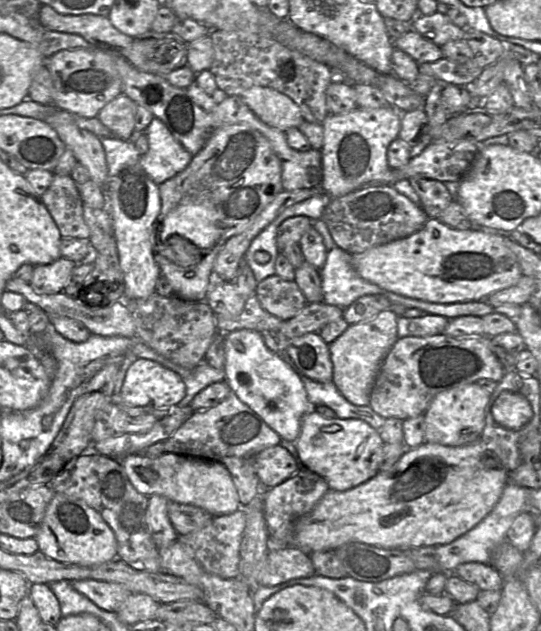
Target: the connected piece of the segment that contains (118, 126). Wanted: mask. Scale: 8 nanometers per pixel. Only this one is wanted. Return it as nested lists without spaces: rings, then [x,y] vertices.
[[[121,94],[107,103],[97,118],[115,137],[128,140],[133,133],[137,104],[128,96]]]

